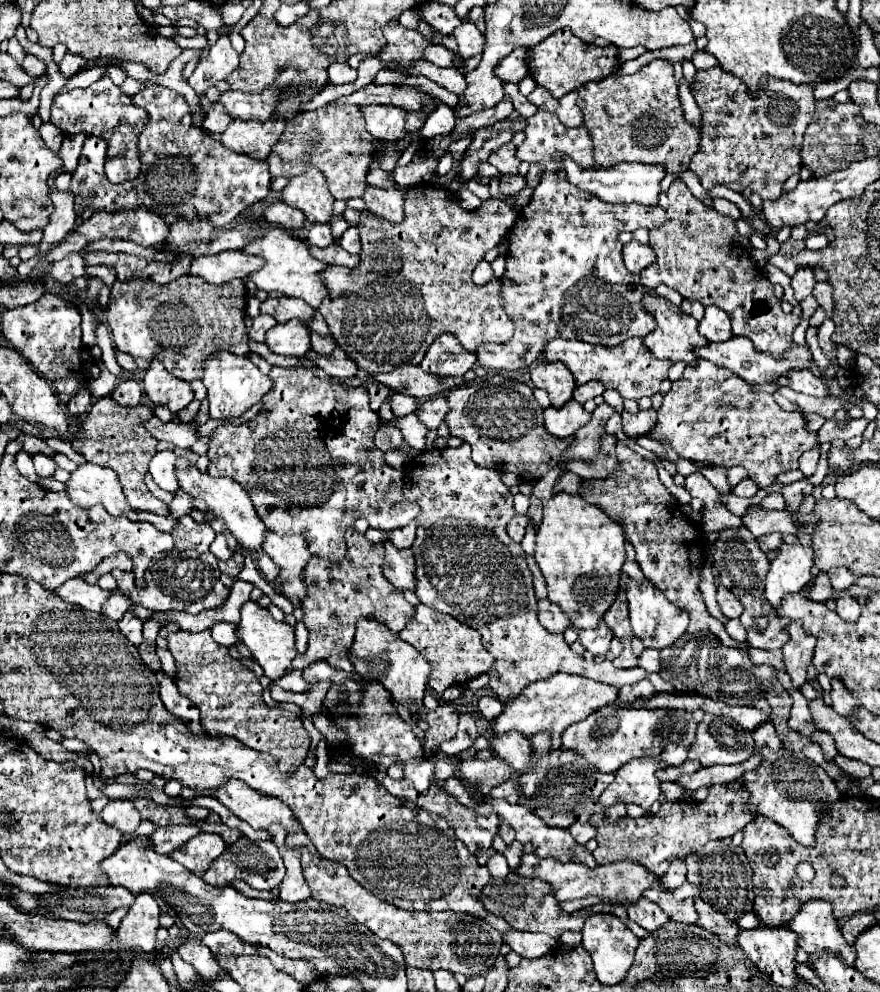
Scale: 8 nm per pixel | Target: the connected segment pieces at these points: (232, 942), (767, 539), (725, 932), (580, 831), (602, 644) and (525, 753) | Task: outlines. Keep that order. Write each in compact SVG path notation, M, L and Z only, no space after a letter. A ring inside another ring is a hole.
M208 932L204 936L204 944L212 950L212 954L222 956L240 956L240 954L256 954L254 944L246 944L238 940L232 932Z
M766 534L766 536L760 536L758 538L758 546L762 552L770 552L770 550L776 550L780 546L782 538L780 534Z
M694 898L694 906L699 915L697 921L699 926L718 934L728 944L736 942L736 932L740 932L740 928L736 924L732 924L721 912L714 911L714 908L704 902L702 898Z
M574 824L568 828L568 832L574 836L574 840L578 844L586 844L590 838L594 838L594 828L590 824Z
M604 620L598 622L598 626L594 630L580 630L578 632L578 642L592 654L592 656L600 656L608 650L608 644L612 640L612 630L606 626Z
M488 726L488 736L492 740L492 748L496 750L496 754L506 760L518 774L526 772L530 768L530 760L532 760L532 746L526 738L522 738L516 732L508 732L504 736L496 736L492 738L492 728ZM518 736L518 740L516 740Z

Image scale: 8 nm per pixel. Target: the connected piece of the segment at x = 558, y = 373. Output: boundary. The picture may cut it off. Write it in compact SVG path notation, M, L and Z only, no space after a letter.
M538 364L530 368L530 380L534 388L542 388L548 392L554 408L562 408L572 400L576 390L574 376L564 364Z

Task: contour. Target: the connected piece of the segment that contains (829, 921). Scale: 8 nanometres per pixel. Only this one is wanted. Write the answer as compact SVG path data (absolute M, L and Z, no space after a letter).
M808 900L800 906L800 912L788 922L790 930L798 936L798 946L808 952L832 952L854 966L856 950L846 944L840 934L838 922L832 916L832 906L824 900Z

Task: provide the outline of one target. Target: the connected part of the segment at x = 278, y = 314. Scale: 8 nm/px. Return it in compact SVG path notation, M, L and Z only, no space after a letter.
M268 298L266 302L262 302L260 306L262 314L270 314L276 318L276 322L288 322L292 318L300 320L302 324L310 324L316 310L310 308L304 300L298 298Z

